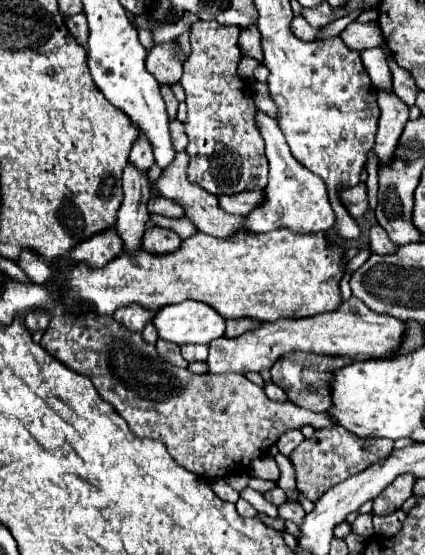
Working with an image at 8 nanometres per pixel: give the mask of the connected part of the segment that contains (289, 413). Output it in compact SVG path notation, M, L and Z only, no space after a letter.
M53 312L51 320L49 320L49 326L47 326L47 330L45 330L43 338L41 338L41 346L43 346L51 356L55 356L59 362L63 362L67 368L71 368L71 370L75 370L75 372L79 372L79 374L83 374L83 376L89 376L91 382L93 382L93 386L95 386L97 392L101 394L101 398L103 398L105 402L109 402L109 404L125 418L125 422L129 424L129 428L133 430L135 436L161 440L161 442L167 446L171 458L173 458L181 468L185 468L185 470L189 470L189 472L195 472L197 476L203 476L203 478L207 478L207 480L223 478L223 476L227 476L227 474L231 474L231 472L241 472L241 470L243 470L243 474L247 474L247 472L249 472L249 464L251 464L257 456L263 456L263 452L267 452L269 446L273 446L273 444L277 442L277 438L279 438L281 434L285 434L287 430L301 428L301 426L305 426L305 424L311 424L313 428L335 426L335 422L333 422L327 414L309 412L309 410L297 408L295 404L289 404L289 402L273 402L273 400L269 400L269 398L265 396L263 388L261 388L261 386L255 386L253 382L249 382L243 374L235 374L235 372L227 372L227 374L211 374L211 372L207 372L207 374L193 374L193 372L189 372L187 368L171 366L169 362L165 362L165 360L157 354L157 350L155 350L153 344L145 344L145 340L141 338L139 332L129 332L127 328L121 328L121 324L117 326L117 322L115 322L113 318L99 318L99 316L93 316L93 312L89 312L89 316L85 316L85 320L73 320L73 316L61 316L61 312Z

